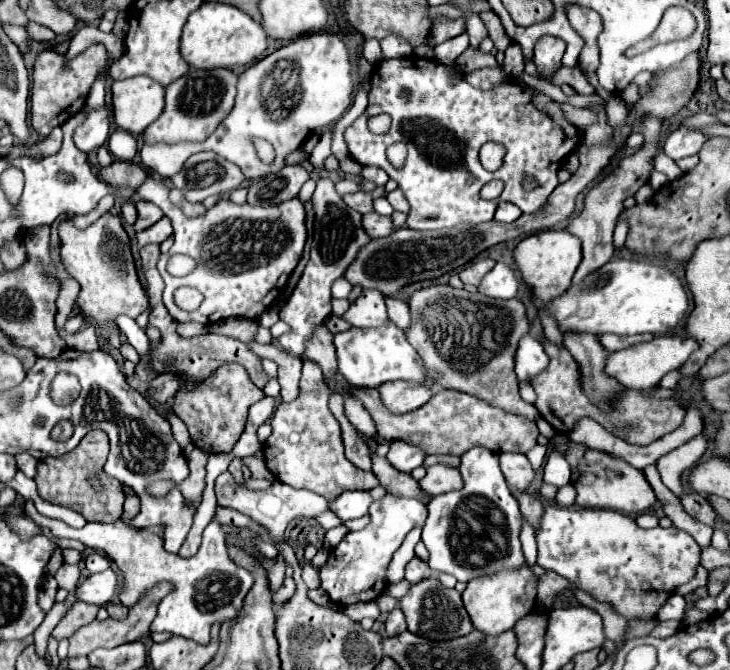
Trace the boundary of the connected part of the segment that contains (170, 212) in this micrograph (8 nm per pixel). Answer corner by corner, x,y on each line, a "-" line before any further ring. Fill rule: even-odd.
147,176
145,182
137,188
137,194
141,200
157,204
175,228
175,244
167,254
161,254
157,268
165,282
163,304
177,322
193,320
201,324
215,324
231,316
259,320
261,312
265,312
269,304
281,294
285,282
297,268
297,262
303,254
307,240
307,214
299,198
291,198
277,206
239,206
229,198
223,198
203,216
189,218
169,200
169,188
151,176
-
173,254
187,254
195,258
199,262
197,270
185,278
173,278
165,272
167,260
-
181,286
191,286
203,292
205,298
197,310
185,312
175,304
173,294

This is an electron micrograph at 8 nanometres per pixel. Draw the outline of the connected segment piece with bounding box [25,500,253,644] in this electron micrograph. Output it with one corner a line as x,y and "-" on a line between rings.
31,500
25,502
25,512
39,526
49,528
59,538
73,538
73,540
83,542
85,546
89,544
89,546
99,546
101,550
105,550
107,556
111,560
115,560
115,564
121,568
121,572
125,576
125,588
119,598
127,608
131,608
147,588
155,586
161,580
171,580
175,584
175,590
159,602
159,610
151,624
151,632
167,630
171,634
181,634
189,640
195,638
195,642
199,642
199,644
207,644
211,624
215,624
215,622
221,624
225,620
233,620
239,614
239,608
243,608
243,600
253,586
251,572
247,568
235,564
229,558
225,538
215,520
205,528
203,544
201,544
199,552
191,558
181,558
179,554
169,554
163,548
163,540
157,534
147,532
147,530
135,532
135,530
127,528
121,520
111,522
111,524
87,522
81,530
75,530
75,528
67,526
65,522
41,516
35,510

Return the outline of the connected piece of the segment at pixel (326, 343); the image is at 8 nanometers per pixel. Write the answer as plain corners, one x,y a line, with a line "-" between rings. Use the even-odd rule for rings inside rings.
319,326
315,330
315,336
307,342
307,354
305,358
321,364
325,382
335,382
337,378
337,354
333,346
333,334
327,330
327,326

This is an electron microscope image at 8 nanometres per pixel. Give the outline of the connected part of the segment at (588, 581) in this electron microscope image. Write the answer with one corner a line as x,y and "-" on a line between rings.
545,504
537,538
537,564
553,570
597,600
611,602
627,618
653,616
679,584
693,578
699,564
699,544
677,528
643,530
635,520
615,520
615,510
563,508

